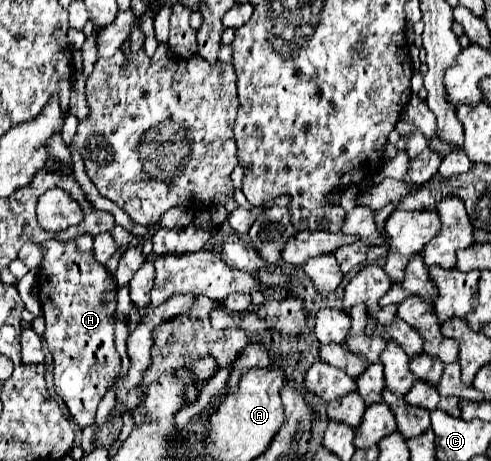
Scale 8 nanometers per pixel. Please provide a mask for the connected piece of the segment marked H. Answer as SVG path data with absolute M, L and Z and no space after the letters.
M83 233L65 243L49 239L41 245L45 257L39 267L37 297L45 317L45 343L53 355L53 385L75 423L85 429L95 423L97 405L121 369L113 341L117 285L93 257L93 235Z

